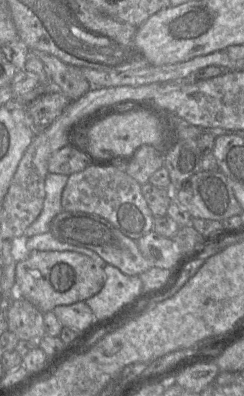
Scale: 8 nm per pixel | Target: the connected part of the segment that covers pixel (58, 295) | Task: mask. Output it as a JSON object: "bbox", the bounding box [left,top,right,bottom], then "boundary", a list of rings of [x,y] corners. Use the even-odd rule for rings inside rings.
{"bbox":[16,251,104,313],"boundary":[[[30,251],[28,257],[16,265],[17,297],[25,298],[43,313],[56,306],[87,300],[102,289],[104,282],[104,268],[75,251]]]}

